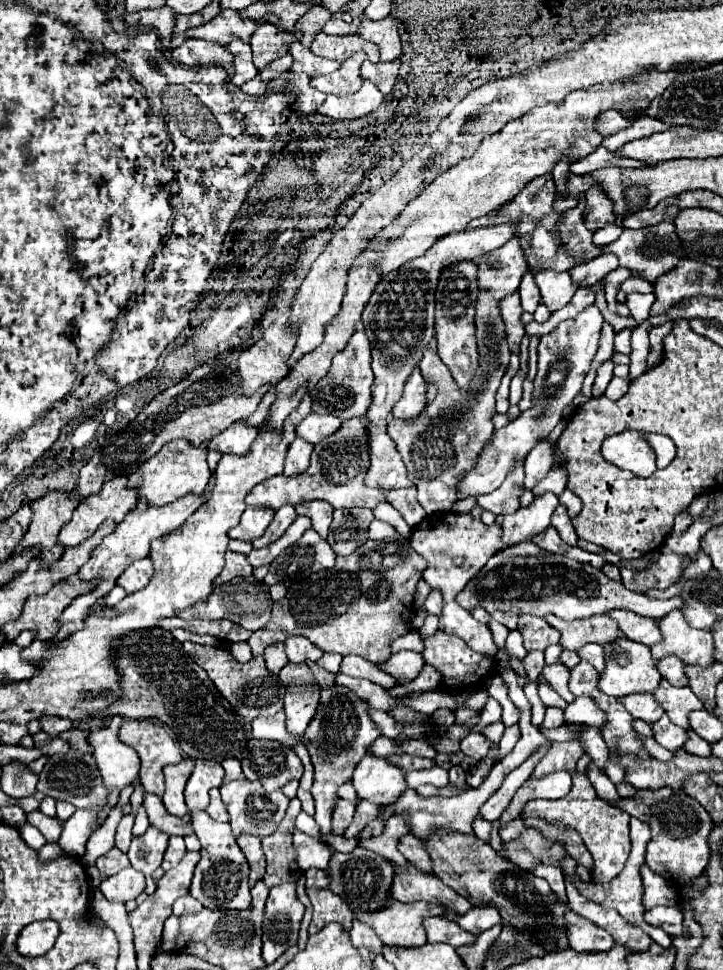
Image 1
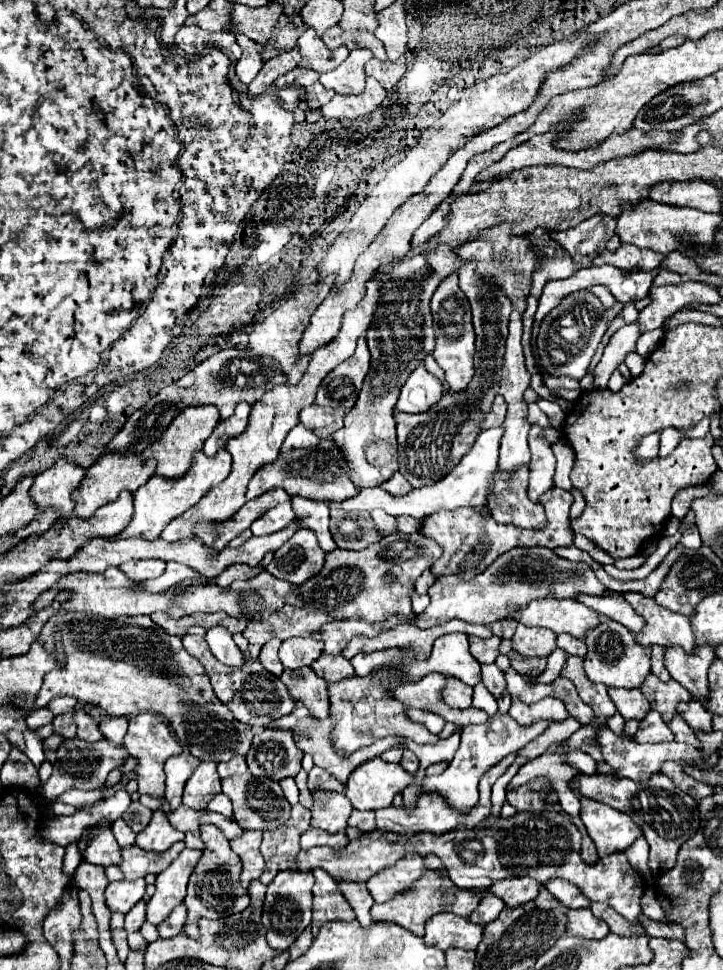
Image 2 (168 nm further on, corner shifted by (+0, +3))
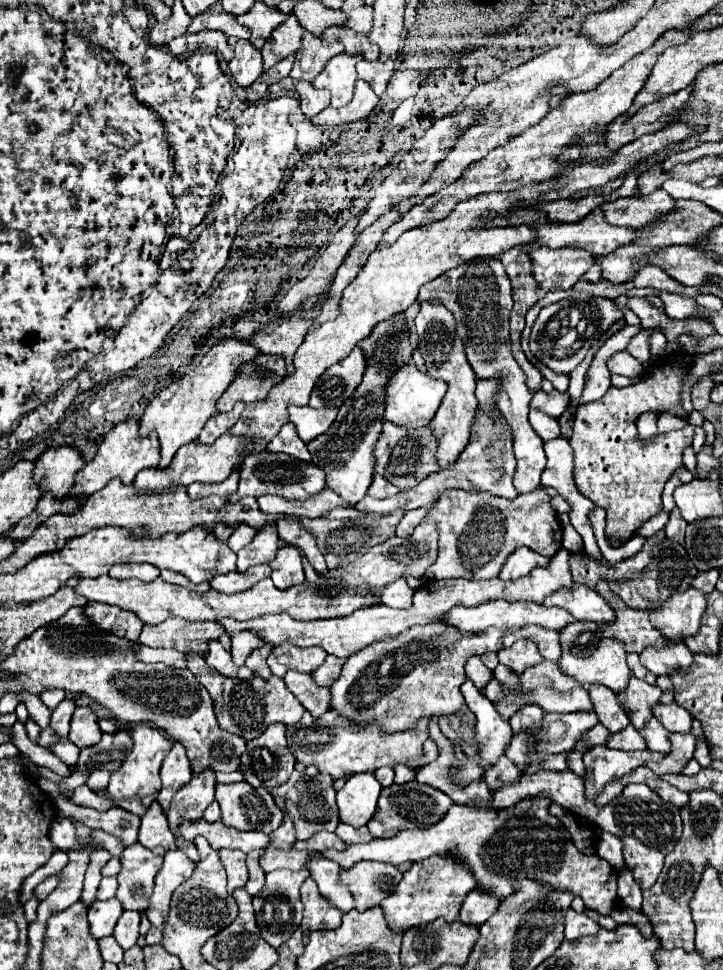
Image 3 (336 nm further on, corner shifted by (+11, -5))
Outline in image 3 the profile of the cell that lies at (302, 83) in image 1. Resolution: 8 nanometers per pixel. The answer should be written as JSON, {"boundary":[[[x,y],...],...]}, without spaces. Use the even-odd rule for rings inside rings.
{"boundary":[[[286,77],[278,85],[281,90],[296,90],[296,93],[300,95],[302,113],[306,117],[314,117],[316,113],[320,113],[322,109],[326,109],[330,105],[328,91],[318,91],[308,81],[296,81],[290,77]]]}

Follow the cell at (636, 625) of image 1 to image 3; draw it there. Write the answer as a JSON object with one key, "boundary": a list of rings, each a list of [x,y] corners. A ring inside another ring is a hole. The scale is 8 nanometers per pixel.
{"boundary":[[[584,585],[556,591],[556,595],[550,595],[544,601],[544,605],[562,607],[562,609],[570,611],[574,615],[574,619],[594,621],[598,625],[606,625],[616,619],[616,613],[612,611],[612,607],[594,589],[588,589]]]}

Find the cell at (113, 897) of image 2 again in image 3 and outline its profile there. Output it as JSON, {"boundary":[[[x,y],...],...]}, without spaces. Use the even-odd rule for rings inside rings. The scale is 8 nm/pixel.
{"boundary":[[[114,897],[106,901],[94,901],[88,909],[88,923],[94,939],[100,939],[104,935],[112,935],[116,921],[124,913],[124,905]]]}

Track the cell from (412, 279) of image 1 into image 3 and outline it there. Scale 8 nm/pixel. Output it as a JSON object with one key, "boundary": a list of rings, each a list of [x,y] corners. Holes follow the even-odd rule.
{"boundary":[[[396,313],[390,319],[380,321],[372,333],[360,343],[364,355],[366,355],[366,371],[362,383],[356,387],[354,395],[344,401],[344,405],[338,411],[336,421],[332,427],[316,437],[312,443],[308,443],[308,451],[312,453],[312,463],[322,467],[326,471],[328,487],[338,491],[348,503],[358,503],[374,477],[374,467],[376,467],[376,455],[374,447],[378,443],[380,431],[382,431],[382,417],[384,417],[384,391],[390,381],[390,377],[404,367],[414,353],[412,339],[394,339],[398,333],[404,333],[410,337],[408,331],[408,317],[404,313]]]}

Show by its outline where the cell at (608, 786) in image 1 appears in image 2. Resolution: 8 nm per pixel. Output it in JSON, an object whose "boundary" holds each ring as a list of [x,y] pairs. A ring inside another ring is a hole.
{"boundary":[[[571,751],[567,755],[569,759],[569,765],[577,767],[581,773],[587,773],[587,775],[595,775],[595,761],[587,755],[587,753],[581,753],[581,751]]]}

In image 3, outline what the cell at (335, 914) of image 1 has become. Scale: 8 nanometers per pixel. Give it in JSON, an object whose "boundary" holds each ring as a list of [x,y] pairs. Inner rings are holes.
{"boundary":[[[308,877],[302,883],[300,895],[302,895],[302,903],[304,903],[304,919],[302,919],[300,927],[304,933],[340,927],[342,913],[318,893],[316,881],[312,877]]]}

